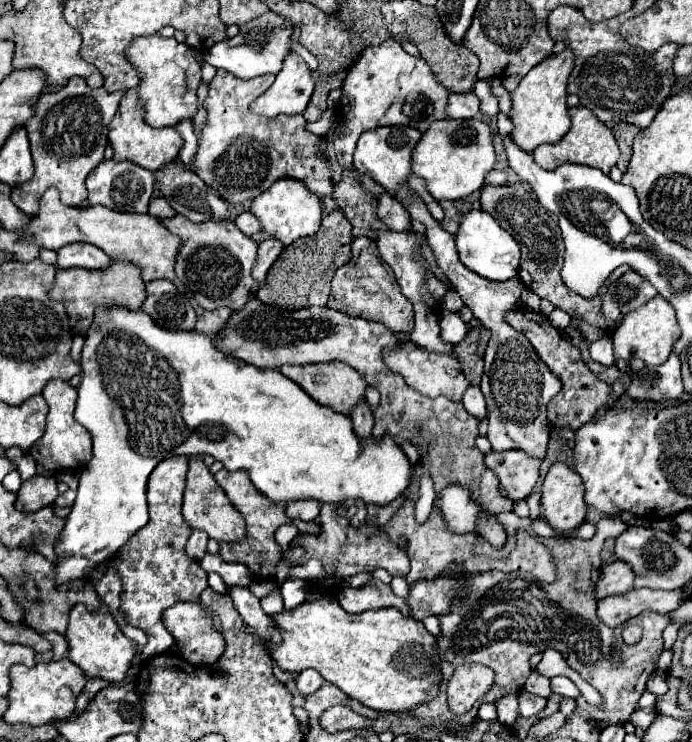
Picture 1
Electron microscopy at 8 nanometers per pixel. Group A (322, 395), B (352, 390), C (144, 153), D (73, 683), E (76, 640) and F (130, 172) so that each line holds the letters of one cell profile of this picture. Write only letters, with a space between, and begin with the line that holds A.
A B
C
D
E
F

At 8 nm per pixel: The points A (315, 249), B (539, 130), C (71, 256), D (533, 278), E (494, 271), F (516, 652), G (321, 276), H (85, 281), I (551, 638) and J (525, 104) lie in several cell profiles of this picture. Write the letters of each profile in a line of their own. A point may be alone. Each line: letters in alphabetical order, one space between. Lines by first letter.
A G
B J
C
D
E
F I
H

